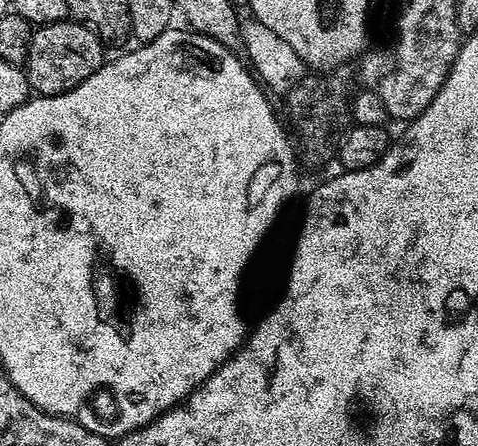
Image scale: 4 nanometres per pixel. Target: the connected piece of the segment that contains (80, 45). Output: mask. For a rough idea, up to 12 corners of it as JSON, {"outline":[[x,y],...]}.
{"outline":[[82,23],[35,27],[25,64],[36,96],[64,95],[105,62]]}

